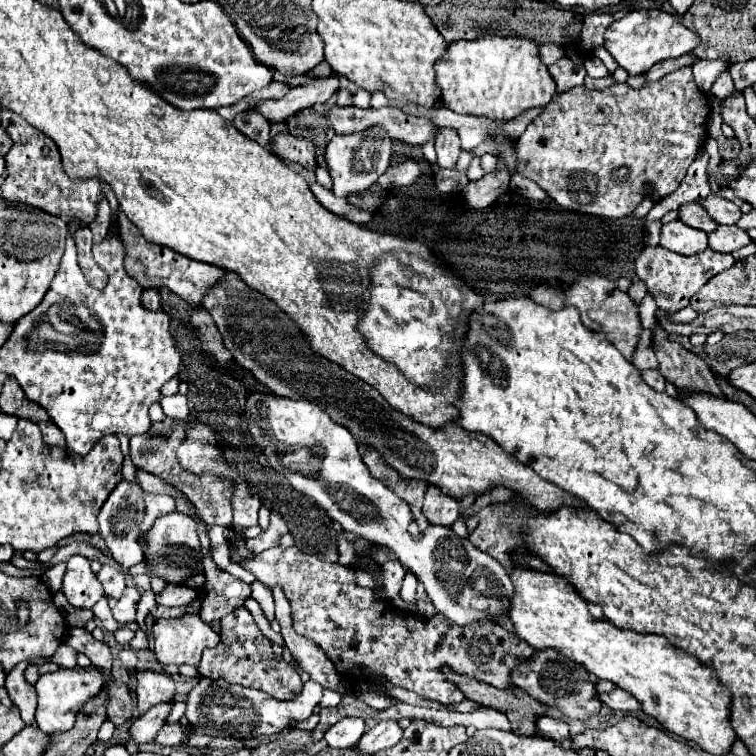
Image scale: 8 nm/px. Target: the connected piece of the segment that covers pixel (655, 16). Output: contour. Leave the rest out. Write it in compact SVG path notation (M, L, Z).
M639 9L617 19L605 31L605 49L615 57L619 67L629 71L629 75L641 75L659 61L691 53L699 39L701 37L693 29L683 25L681 17L659 9Z

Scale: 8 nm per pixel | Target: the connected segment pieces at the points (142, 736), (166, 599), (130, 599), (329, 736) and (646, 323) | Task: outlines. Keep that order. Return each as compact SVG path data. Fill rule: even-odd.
M163 703L163 705L157 705L157 709L153 707L145 715L137 717L129 727L127 741L133 739L137 745L151 743L153 737L157 735L157 731L161 729L161 725L165 723L165 717L169 715L169 709L171 709L171 703Z
M167 585L165 591L155 595L155 601L157 601L157 605L175 607L175 605L189 605L199 595L201 595L201 591L195 587L189 587L189 585Z
M127 587L119 599L107 597L109 609L111 609L115 621L119 621L121 625L127 625L127 623L135 621L139 599L141 599L141 593L135 587Z
M343 717L339 723L331 725L325 731L325 741L333 749L353 747L361 739L365 731L363 727L365 727L365 721L361 717Z
M647 293L647 297L641 301L641 307L639 307L639 315L641 315L641 323L645 329L651 329L655 321L655 311L657 311L657 303L655 303L655 297L651 293Z

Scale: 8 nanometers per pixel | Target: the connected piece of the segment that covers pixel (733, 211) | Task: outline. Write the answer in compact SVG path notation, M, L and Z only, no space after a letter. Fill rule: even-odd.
M709 195L709 197L701 199L699 203L705 209L705 213L709 217L713 217L719 225L733 225L741 217L741 209L733 201L727 201L719 195Z

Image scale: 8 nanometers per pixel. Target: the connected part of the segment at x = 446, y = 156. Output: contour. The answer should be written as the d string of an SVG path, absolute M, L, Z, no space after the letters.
M451 127L437 129L435 149L437 149L437 163L439 163L439 167L453 169L455 163L457 163L459 151L461 151L461 141L459 141L457 129L451 129Z

